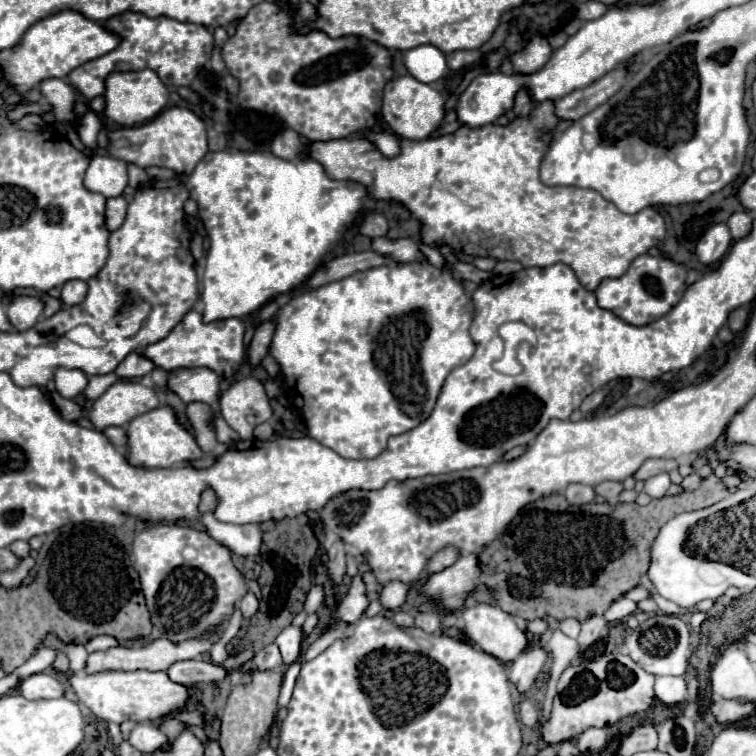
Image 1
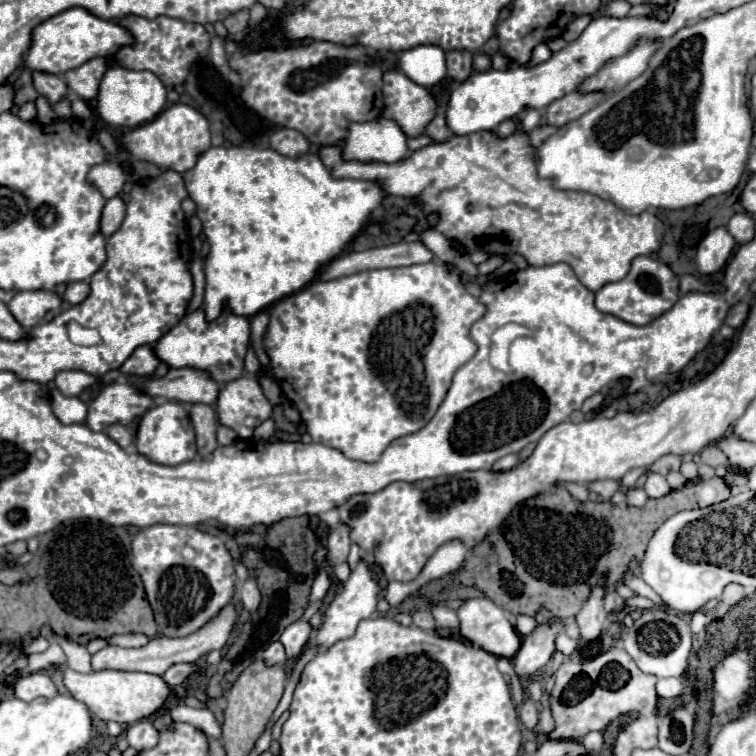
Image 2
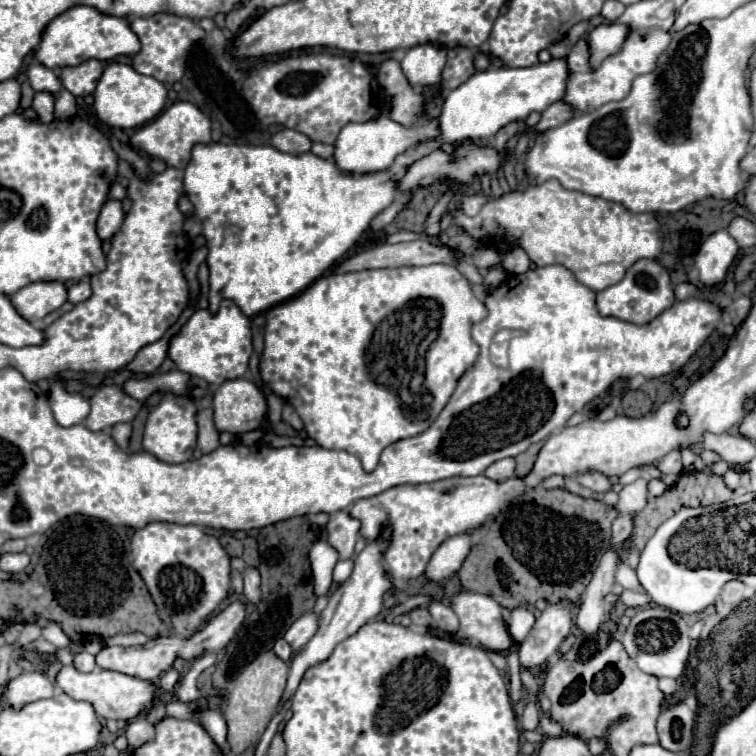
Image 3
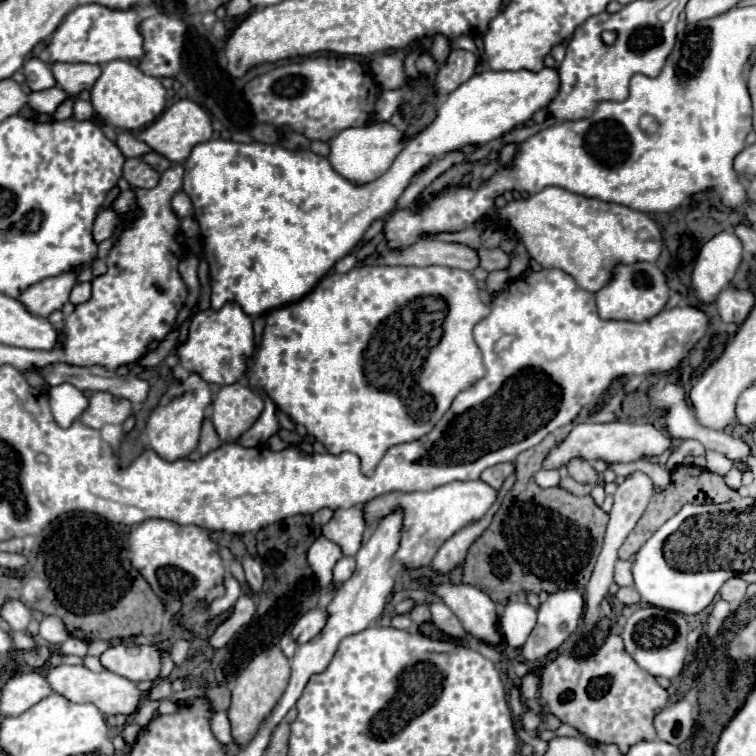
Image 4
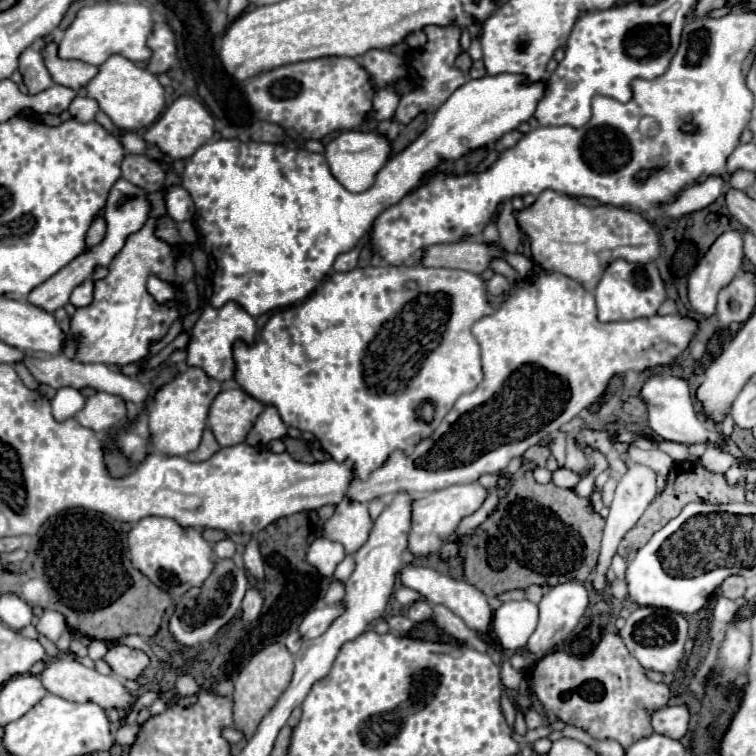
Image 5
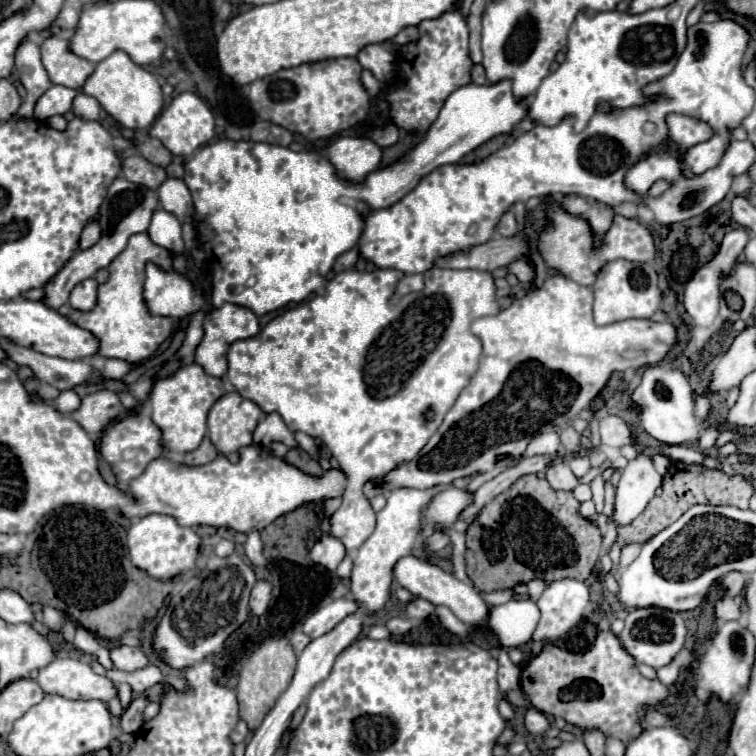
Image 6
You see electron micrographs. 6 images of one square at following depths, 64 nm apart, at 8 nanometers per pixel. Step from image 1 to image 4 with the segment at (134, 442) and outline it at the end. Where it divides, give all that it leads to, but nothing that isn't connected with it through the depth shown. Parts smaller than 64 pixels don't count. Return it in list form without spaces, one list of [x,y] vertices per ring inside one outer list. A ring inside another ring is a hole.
[[[190,374],[182,382],[172,382],[168,390],[162,394],[158,406],[152,410],[146,422],[146,436],[150,448],[164,460],[180,460],[188,458],[190,452],[196,450],[200,438],[200,426],[206,416],[206,406],[210,404],[210,384],[206,384],[198,374]]]

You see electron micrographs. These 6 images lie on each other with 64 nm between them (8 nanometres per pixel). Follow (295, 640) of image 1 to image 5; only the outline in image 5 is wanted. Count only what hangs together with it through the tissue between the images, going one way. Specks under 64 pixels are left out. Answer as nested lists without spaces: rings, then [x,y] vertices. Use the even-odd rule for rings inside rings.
[[[334,604],[334,606],[324,606],[324,608],[316,608],[316,610],[308,612],[298,626],[302,640],[318,638],[320,634],[324,634],[326,628],[332,624],[332,620],[336,620],[336,616],[340,616],[342,610],[344,610],[342,604]]]

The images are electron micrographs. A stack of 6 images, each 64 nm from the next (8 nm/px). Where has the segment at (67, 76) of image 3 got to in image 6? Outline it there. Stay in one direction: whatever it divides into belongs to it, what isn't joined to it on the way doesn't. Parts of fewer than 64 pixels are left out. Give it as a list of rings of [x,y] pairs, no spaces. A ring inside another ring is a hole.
[[[56,36],[46,38],[42,44],[42,64],[50,76],[52,84],[62,84],[66,88],[82,88],[88,76],[94,72],[94,64],[72,56],[68,52],[68,40],[60,40]]]

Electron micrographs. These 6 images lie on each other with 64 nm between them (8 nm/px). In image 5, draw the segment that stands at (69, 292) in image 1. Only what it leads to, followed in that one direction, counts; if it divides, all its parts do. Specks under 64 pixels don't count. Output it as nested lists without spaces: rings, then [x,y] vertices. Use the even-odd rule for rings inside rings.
[[[84,280],[80,286],[76,286],[76,288],[72,290],[70,302],[72,302],[76,308],[88,306],[88,304],[92,302],[92,290],[94,290],[94,282],[92,282],[92,280]]]

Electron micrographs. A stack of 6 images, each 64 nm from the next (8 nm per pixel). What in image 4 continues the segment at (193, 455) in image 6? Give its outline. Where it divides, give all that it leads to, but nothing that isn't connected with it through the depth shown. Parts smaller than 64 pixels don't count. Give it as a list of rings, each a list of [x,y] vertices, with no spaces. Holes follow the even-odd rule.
[[[204,418],[200,442],[198,442],[198,448],[196,448],[196,456],[204,456],[204,454],[212,452],[212,450],[216,450],[220,444],[222,444],[222,442],[220,442],[220,438],[218,438],[218,434],[216,434],[216,430],[214,430],[210,418]]]

